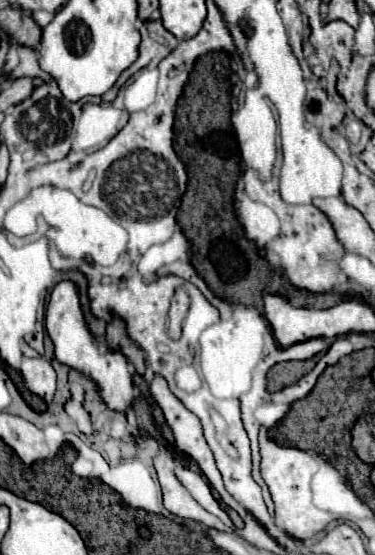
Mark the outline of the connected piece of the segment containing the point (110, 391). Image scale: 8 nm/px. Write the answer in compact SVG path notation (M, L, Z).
M65 280L53 288L53 292L49 296L47 312L45 312L45 328L47 328L49 338L53 340L57 362L91 378L97 384L99 396L107 404L109 410L127 412L127 408L133 402L133 382L131 382L129 362L119 352L113 352L109 348L103 352L99 350L99 344L91 336L91 332L85 324L85 318L81 314L79 296L77 296L77 288L73 282Z

